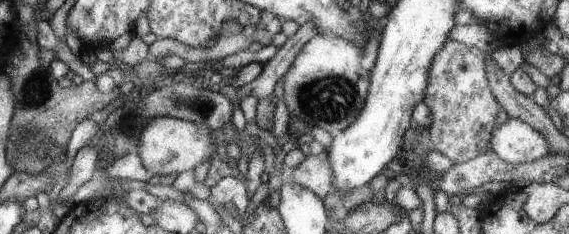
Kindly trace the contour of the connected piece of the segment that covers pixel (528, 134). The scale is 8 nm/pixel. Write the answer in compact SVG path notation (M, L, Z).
M508 118L492 134L491 151L509 163L534 162L552 153L552 142L529 121Z

